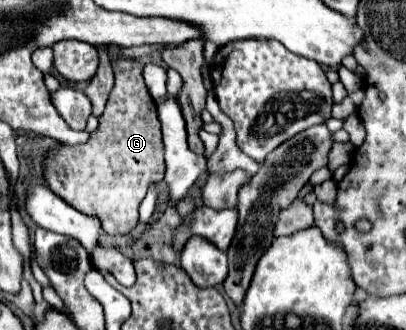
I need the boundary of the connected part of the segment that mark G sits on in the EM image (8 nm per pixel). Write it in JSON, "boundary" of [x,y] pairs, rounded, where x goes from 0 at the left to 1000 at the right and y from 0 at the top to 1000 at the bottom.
{"boundary":[[[288,142],[268,148],[283,258],[268,312],[244,355],[244,391],[209,439],[155,439],[126,458],[111,488],[111,548],[121,573],[200,645],[239,652],[264,712],[318,706],[342,676],[342,621],[372,555],[392,555],[406,524],[397,379],[387,318],[352,245],[352,191],[288,173]]]}

